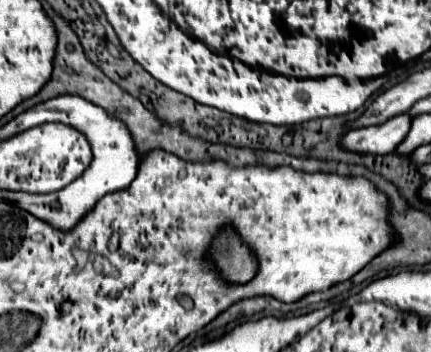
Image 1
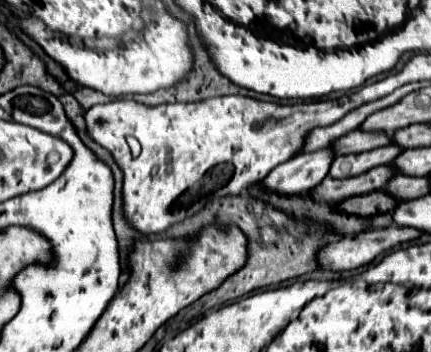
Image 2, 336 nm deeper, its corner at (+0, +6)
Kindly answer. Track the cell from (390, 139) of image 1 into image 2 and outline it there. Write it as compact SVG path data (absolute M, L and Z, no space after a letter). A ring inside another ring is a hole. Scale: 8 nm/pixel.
M321 148L315 152L301 152L299 156L275 166L263 186L279 194L301 194L319 186L319 182L329 174L335 154L333 148Z

